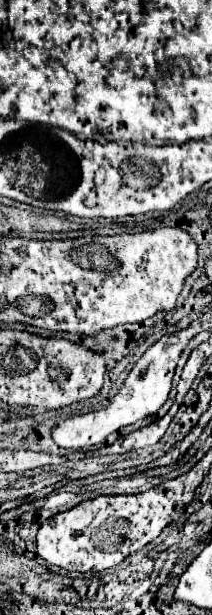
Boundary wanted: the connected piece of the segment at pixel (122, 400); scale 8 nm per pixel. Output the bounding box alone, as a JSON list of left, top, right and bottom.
[53,330,187,450]

